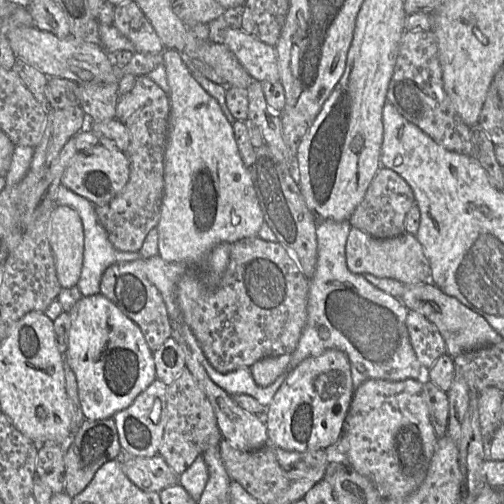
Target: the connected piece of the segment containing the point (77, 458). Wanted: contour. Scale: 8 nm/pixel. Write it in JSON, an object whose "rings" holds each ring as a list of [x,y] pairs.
{"rings":[[[112,418],[86,420],[65,446],[65,489],[64,492],[74,498],[91,482],[98,469],[106,462],[117,459],[122,452],[115,421]]]}

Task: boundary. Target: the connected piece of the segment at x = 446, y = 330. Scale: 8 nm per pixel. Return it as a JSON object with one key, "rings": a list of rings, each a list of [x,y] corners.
{"rings":[[[432,282],[406,286],[399,299],[409,311],[422,314],[437,328],[445,341],[446,354],[453,359],[461,353],[503,341],[482,316],[464,306],[456,298],[445,294]]]}

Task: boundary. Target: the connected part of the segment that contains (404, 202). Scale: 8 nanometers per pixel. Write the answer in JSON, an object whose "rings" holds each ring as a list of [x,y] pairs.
{"rings":[[[381,167],[347,222],[378,239],[396,237],[405,233],[405,219],[414,204],[415,197],[409,184],[393,170]]]}

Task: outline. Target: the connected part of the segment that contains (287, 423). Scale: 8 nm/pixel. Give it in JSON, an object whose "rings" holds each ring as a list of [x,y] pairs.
{"rings":[[[329,349],[318,356],[308,357],[288,371],[285,381],[276,391],[265,410],[264,422],[269,445],[301,454],[315,449],[334,447],[341,438],[344,421],[354,393],[351,365],[347,355],[336,349]]]}

